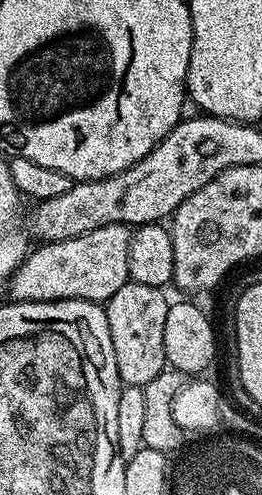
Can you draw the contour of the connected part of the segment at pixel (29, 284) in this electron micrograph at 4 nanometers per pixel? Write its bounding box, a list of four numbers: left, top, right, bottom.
[20,224,130,304]

